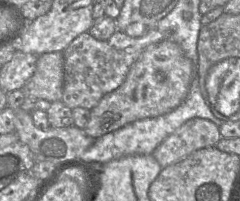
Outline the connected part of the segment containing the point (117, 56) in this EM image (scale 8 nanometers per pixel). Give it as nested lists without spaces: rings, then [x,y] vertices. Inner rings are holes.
[[[149,28],[141,37],[130,37],[123,31],[116,31],[107,40],[97,40],[88,32],[81,33],[62,51],[64,83],[61,101],[70,109],[82,107],[91,110],[104,95],[124,82],[129,69],[148,46],[169,39],[170,34]]]

